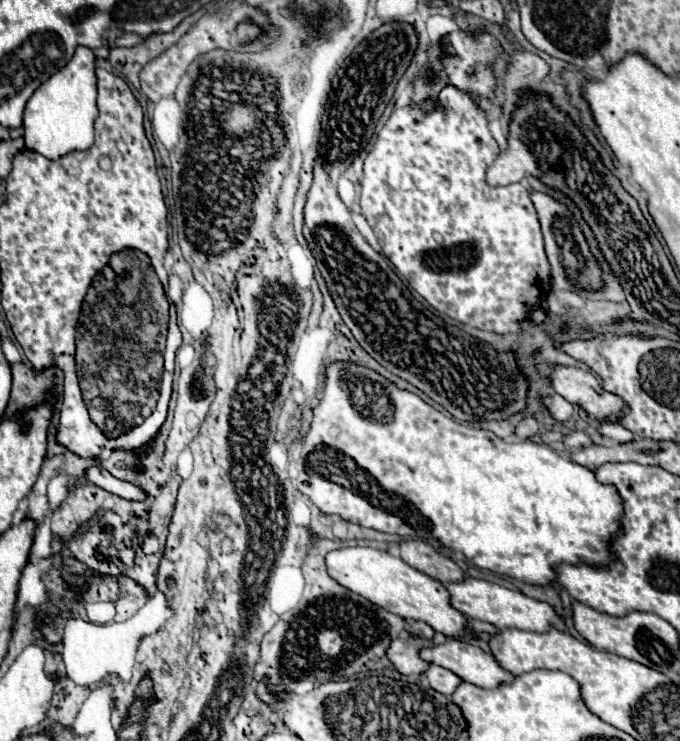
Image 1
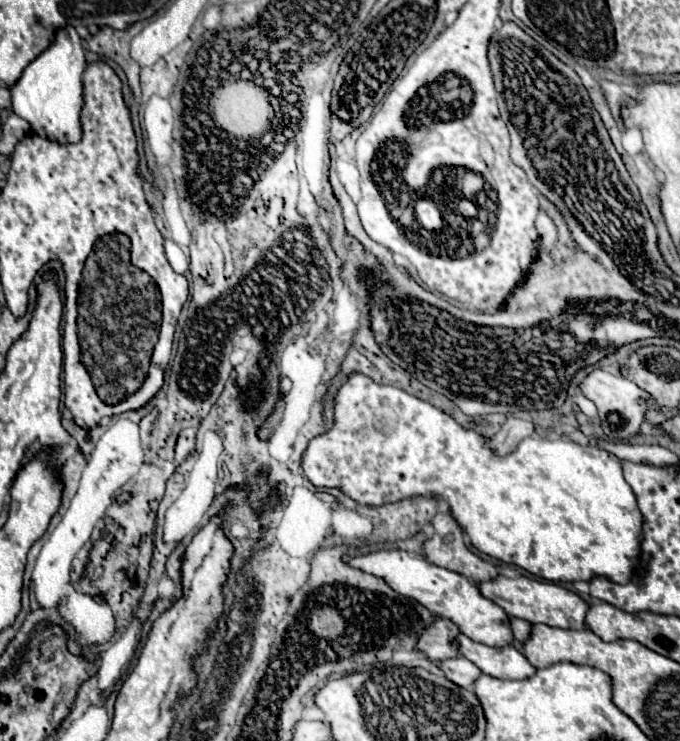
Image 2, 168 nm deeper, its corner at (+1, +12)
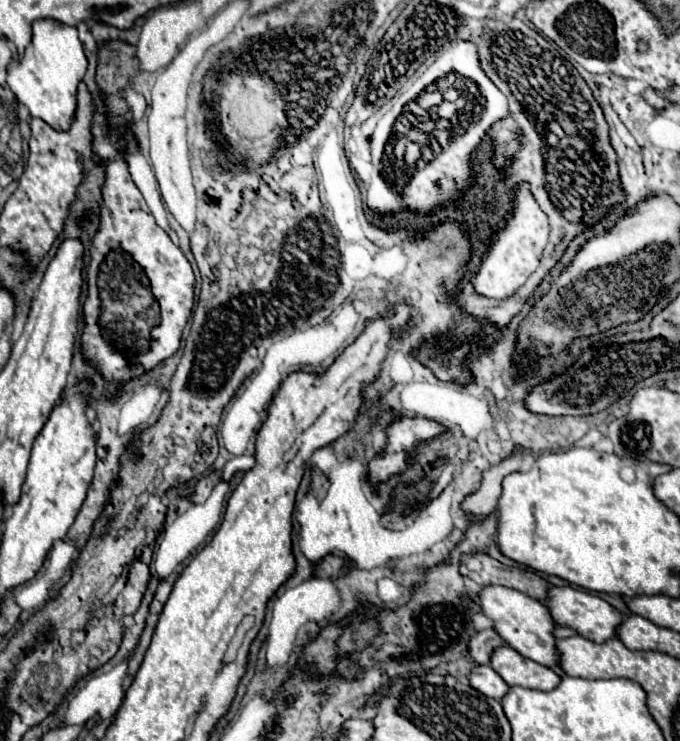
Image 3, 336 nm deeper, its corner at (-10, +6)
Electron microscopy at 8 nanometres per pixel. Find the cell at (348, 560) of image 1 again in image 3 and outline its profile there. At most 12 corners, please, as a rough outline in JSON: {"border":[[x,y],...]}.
{"border":[[504,586],[474,596],[506,646],[556,666],[544,602]]}

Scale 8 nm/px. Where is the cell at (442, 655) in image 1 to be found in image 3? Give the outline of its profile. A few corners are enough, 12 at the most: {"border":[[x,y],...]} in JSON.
{"border":[[508,646],[492,652],[492,668],[508,686],[552,690],[560,676]]}

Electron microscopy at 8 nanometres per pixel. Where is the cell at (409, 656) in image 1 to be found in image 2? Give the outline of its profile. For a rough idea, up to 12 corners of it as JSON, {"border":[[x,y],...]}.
{"border":[[437,618],[419,636],[417,648],[433,662],[457,658],[459,632],[451,620]]}

